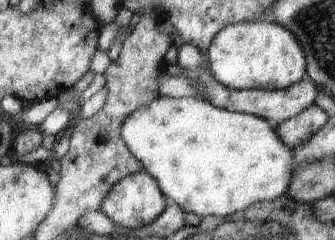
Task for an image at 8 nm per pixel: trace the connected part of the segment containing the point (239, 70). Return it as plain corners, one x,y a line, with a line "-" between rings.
269,20
242,21
224,27
214,35
206,57
212,79
230,90
285,90
306,74
305,58
295,37

